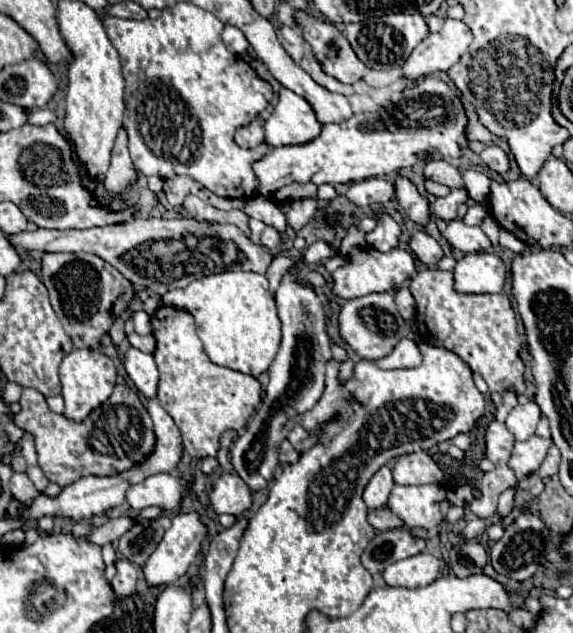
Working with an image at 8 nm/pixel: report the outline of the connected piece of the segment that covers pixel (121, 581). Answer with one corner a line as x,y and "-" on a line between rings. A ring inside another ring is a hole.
115,560
115,568
117,574
111,582
113,590
117,596
131,596
135,594
135,586
137,586
137,570
129,560

